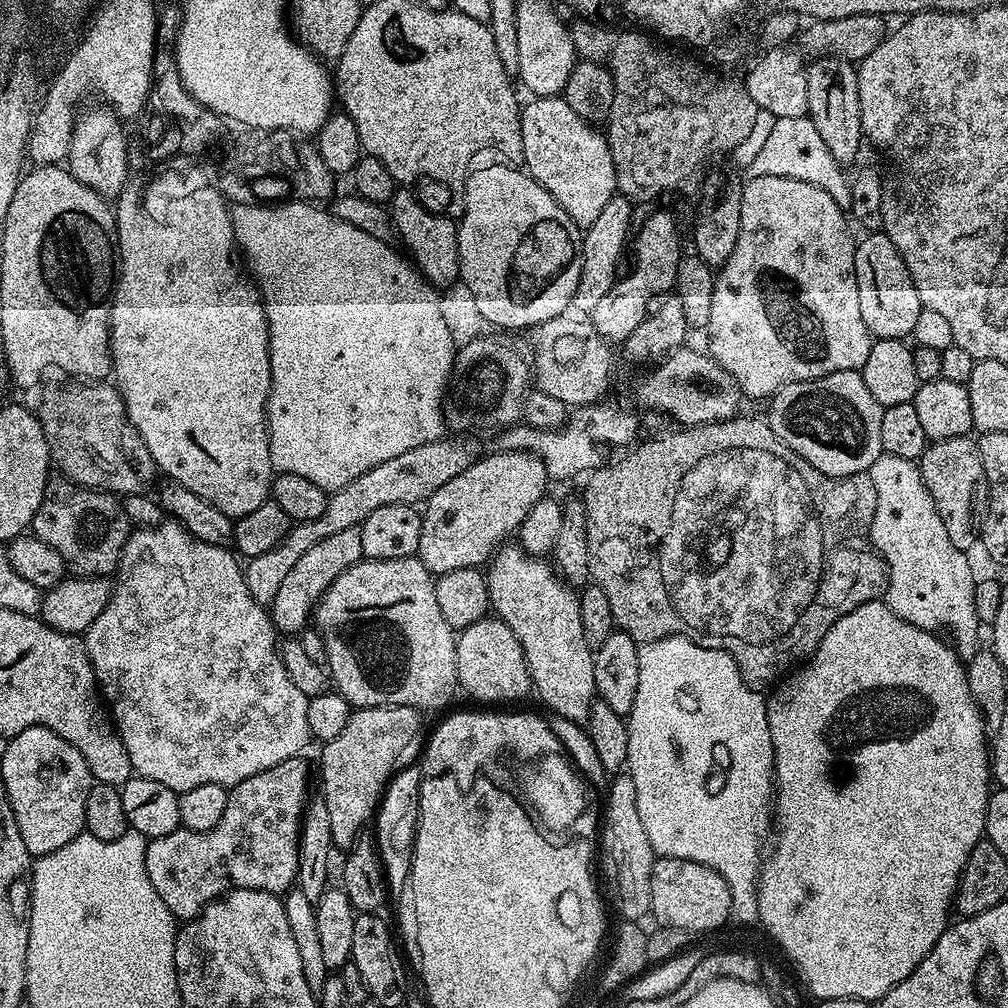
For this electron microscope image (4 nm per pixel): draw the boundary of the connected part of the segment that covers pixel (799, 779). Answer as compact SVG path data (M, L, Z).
M883 599L871 600L854 610L850 610L850 614L838 618L838 622L834 622L834 626L830 626L830 630L826 630L826 638L822 638L822 642L816 647L816 653L809 656L803 666L797 667L791 674L785 675L771 689L771 691L773 690L772 697L769 695L766 700L770 738L774 742L774 762L776 763L776 779L774 781L774 840L776 836L776 849L769 856L767 853L760 869L760 878L756 886L758 920L761 925L764 923L765 930L780 943L781 950L796 963L796 968L800 971L805 986L816 995L817 1001L854 998L855 1000L879 1002L894 986L898 986L898 982L902 982L902 978L910 978L910 974L914 974L918 962L922 962L922 958L926 958L926 954L930 954L934 942L938 942L938 938L943 934L945 928L949 927L948 911L951 913L954 908L960 871L966 866L966 858L970 858L970 850L974 850L974 846L985 835L984 819L990 795L990 787L988 788L988 784L990 785L990 744L986 739L984 719L980 717L980 711L970 694L970 686L966 682L965 661L961 659L957 649L951 643L948 643L949 645L943 644L936 636L939 635L935 631L919 628L902 618L898 618L898 614L894 614L894 610L890 610Z

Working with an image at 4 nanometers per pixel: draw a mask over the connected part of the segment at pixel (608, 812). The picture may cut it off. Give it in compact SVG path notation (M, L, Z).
M620 774L615 777L609 783L606 789L606 795L608 795L608 801L603 801L602 804L602 823L599 825L598 828L598 864L604 867L604 872L606 875L612 879L612 900L616 903L616 908L618 911L624 915L623 919L628 922L640 922L643 921L643 916L646 917L651 913L652 910L652 903L650 902L650 874L652 873L653 867L658 859L655 852L652 851L652 847L650 846L650 838L646 838L646 829L642 826L642 818L638 814L638 794L634 788L634 782L632 781L631 776L627 774Z

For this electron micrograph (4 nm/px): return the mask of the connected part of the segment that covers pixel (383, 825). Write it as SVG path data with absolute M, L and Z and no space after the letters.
M416 766L404 768L398 775L392 777L374 818L374 825L376 824L374 838L377 842L380 861L383 862L389 893L393 897L400 895L403 888L405 891L412 872L413 838L416 836L421 782L424 777L423 771L420 772L418 769L419 767Z

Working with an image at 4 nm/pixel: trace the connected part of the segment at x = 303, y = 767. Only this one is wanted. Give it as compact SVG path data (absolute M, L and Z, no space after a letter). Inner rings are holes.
M295 756L286 762L278 762L278 766L270 766L270 770L262 770L262 774L254 774L254 778L246 778L246 782L238 782L228 789L226 810L214 830L195 832L181 826L165 836L151 837L146 850L146 874L150 874L150 882L154 890L158 890L158 898L166 902L177 921L187 922L195 920L205 906L233 892L235 888L277 894L289 891L296 884L296 875L300 869L300 835L309 800L308 764L304 758Z

